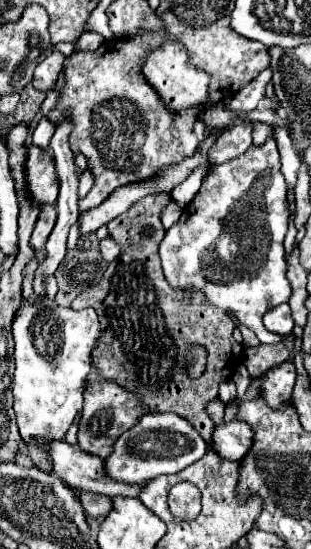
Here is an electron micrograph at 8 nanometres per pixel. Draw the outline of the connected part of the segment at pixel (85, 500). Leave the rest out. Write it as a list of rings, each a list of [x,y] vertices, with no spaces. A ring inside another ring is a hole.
[[[75,491],[75,497],[79,499],[81,507],[83,507],[83,513],[87,513],[87,517],[91,519],[97,519],[97,517],[105,517],[109,511],[111,511],[111,499],[109,497],[103,497],[103,495],[91,495],[87,491]]]

